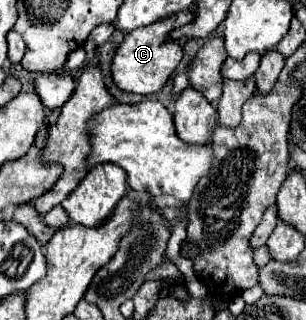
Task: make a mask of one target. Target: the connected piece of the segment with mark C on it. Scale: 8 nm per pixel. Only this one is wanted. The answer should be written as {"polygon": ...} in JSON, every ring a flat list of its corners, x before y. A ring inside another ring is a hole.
{"polygon":[[166,17,160,19,158,23,150,23,150,27,140,27,126,35,124,43,118,47,112,61,112,77,120,89,130,93,150,95,166,85,168,77,174,73,174,69,178,67,184,55,180,41,170,39,170,33,174,29,172,21,174,17]]}

